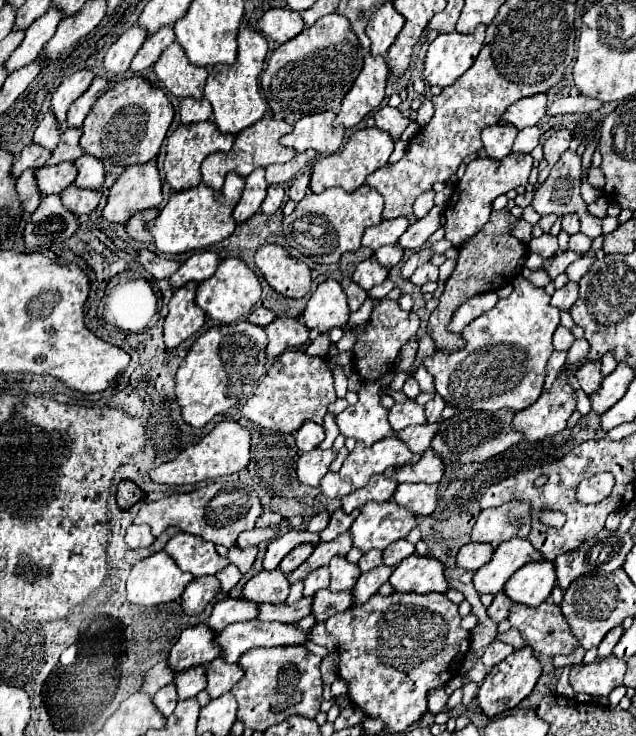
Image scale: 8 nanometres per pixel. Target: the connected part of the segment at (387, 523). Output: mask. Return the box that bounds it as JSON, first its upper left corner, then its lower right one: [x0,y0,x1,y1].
[352,502,414,552]

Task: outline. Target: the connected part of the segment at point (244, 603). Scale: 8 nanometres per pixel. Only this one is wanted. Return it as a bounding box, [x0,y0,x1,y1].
[208,598,256,634]

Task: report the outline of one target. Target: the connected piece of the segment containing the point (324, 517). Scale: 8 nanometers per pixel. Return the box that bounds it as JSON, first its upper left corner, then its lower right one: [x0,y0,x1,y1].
[308,512,330,532]

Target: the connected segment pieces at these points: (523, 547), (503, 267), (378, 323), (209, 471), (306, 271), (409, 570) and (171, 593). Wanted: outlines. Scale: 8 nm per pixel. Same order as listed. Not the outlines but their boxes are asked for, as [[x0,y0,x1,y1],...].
[[474,538,542,596],[426,208,528,354],[352,300,420,380],[150,420,250,486],[254,244,310,298],[390,556,448,594],[126,550,194,606]]

